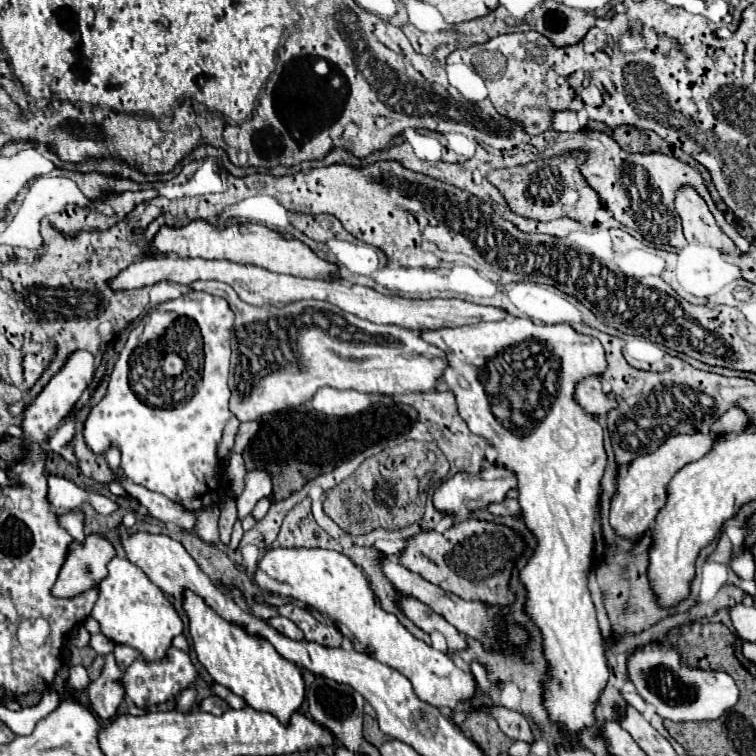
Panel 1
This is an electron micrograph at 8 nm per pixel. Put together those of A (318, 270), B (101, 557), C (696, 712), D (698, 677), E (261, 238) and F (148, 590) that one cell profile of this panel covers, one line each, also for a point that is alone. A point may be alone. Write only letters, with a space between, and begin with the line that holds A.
A E
B
C D
F

